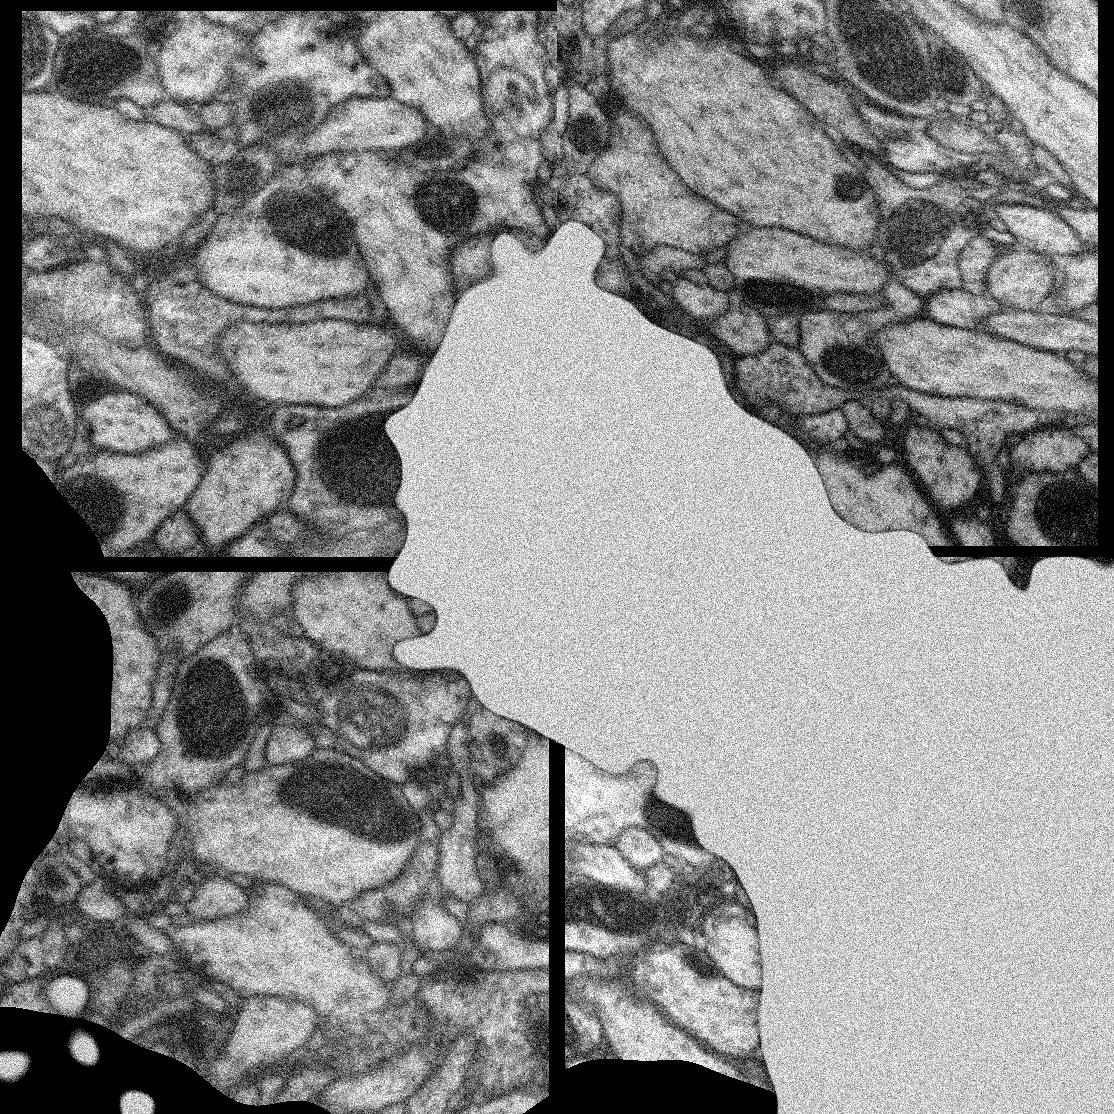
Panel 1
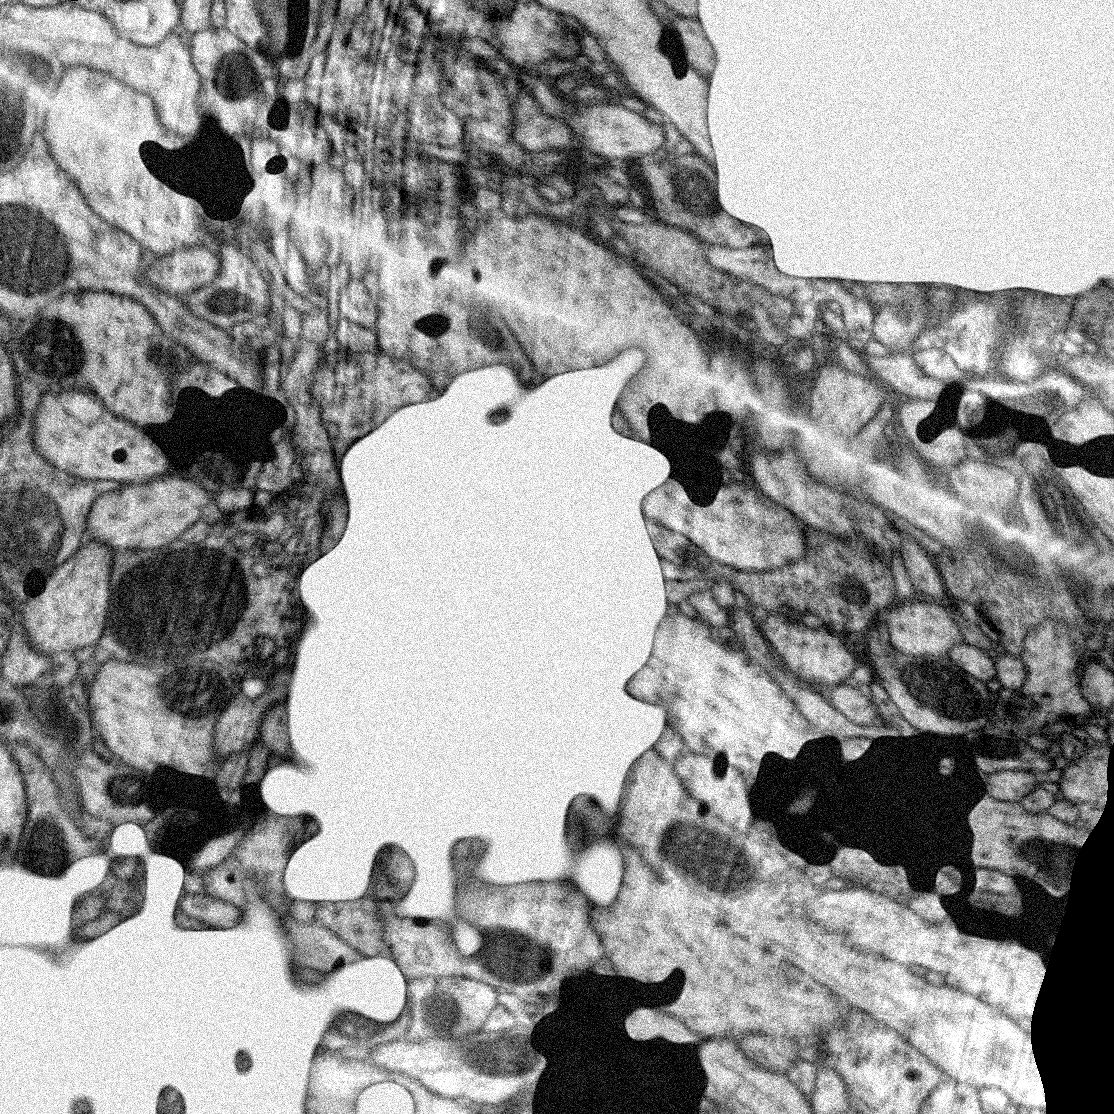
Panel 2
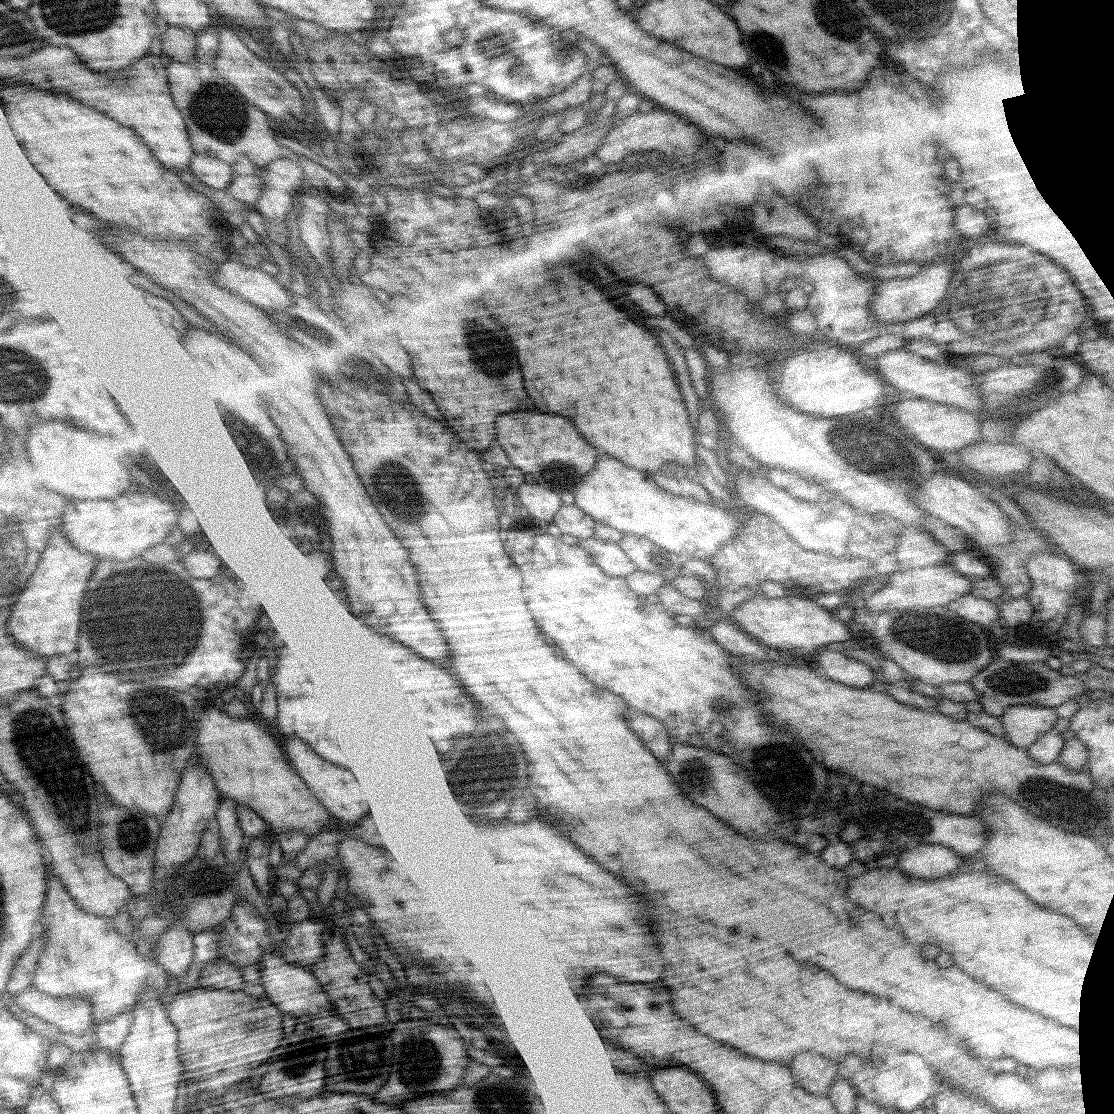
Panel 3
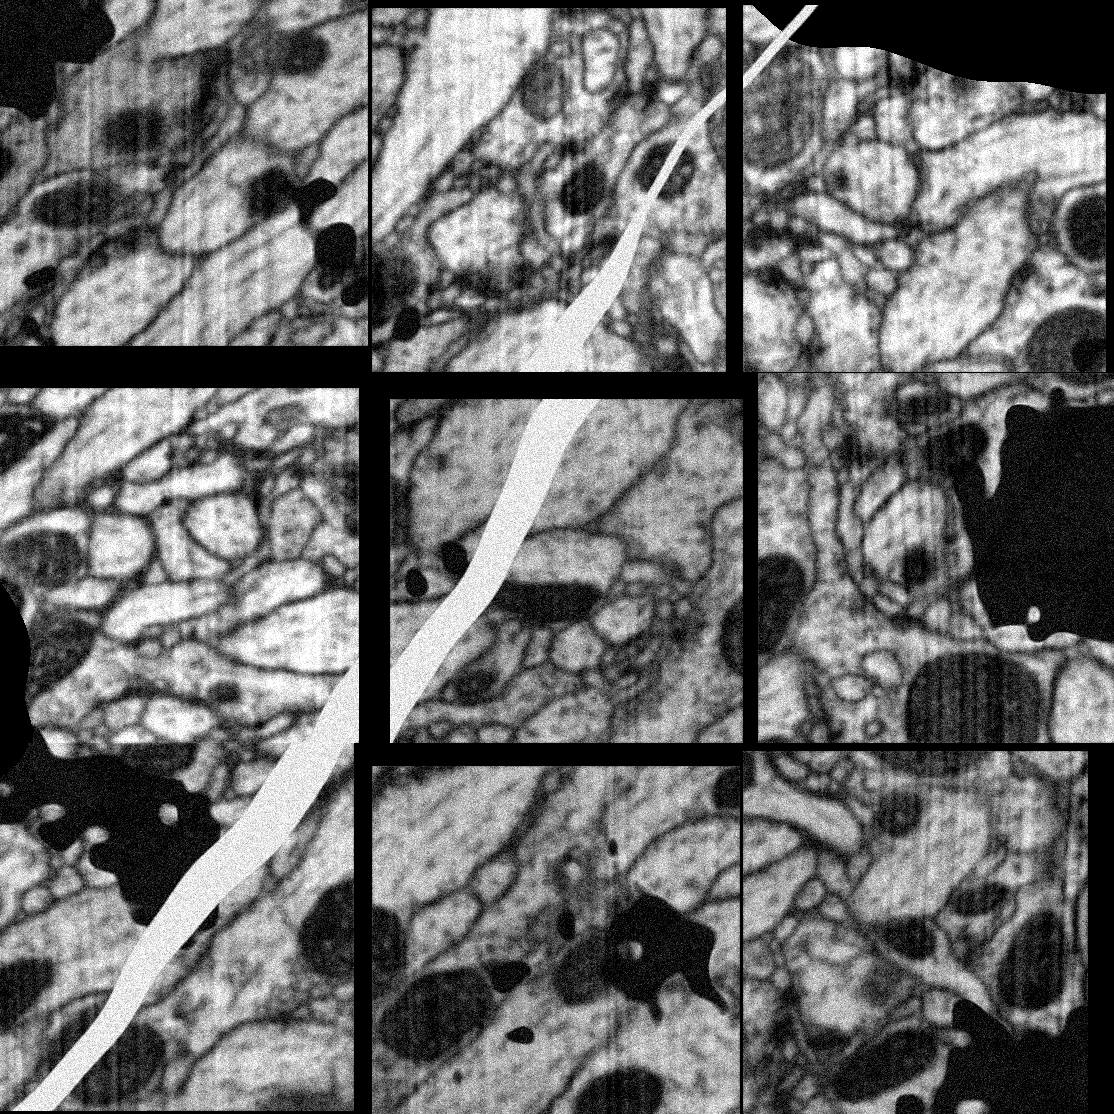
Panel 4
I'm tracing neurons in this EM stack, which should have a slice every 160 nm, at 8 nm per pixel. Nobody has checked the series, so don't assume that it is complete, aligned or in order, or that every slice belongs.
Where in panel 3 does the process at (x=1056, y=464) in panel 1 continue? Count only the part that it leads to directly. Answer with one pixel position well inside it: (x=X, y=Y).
(x=931, y=586)

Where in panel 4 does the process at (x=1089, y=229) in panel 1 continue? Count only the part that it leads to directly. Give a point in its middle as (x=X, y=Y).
(x=148, y=467)

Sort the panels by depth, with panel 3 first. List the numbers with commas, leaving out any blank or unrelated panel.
3, 2, 4, 1

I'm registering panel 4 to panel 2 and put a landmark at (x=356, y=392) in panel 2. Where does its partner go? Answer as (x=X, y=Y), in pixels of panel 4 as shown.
(x=787, y=508)

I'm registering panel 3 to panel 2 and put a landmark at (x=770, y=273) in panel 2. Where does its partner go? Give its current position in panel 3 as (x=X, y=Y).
(x=732, y=262)

